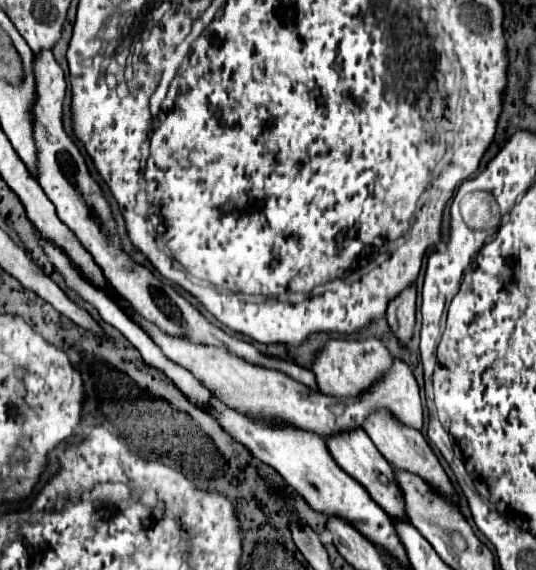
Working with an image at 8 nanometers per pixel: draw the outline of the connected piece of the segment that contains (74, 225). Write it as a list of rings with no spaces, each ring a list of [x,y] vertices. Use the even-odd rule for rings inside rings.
[[[43,51],[41,55],[35,55],[33,73],[35,73],[37,99],[31,105],[31,115],[33,115],[33,141],[37,143],[37,181],[39,181],[41,189],[45,191],[45,195],[49,197],[49,201],[55,205],[57,217],[77,235],[81,245],[93,255],[95,263],[103,269],[105,277],[119,291],[119,295],[125,297],[131,303],[131,307],[135,307],[141,313],[141,317],[149,319],[157,327],[161,327],[161,331],[165,331],[167,335],[185,337],[191,343],[227,349],[229,353],[245,359],[247,363],[281,371],[281,373],[289,375],[291,379],[307,385],[309,389],[319,391],[317,381],[313,379],[313,371],[307,371],[291,361],[265,357],[251,343],[247,343],[239,337],[229,337],[217,325],[209,323],[171,285],[165,285],[159,279],[155,279],[155,275],[149,269],[135,263],[133,257],[121,249],[109,203],[105,203],[101,187],[89,177],[85,159],[79,153],[77,145],[63,131],[61,107],[63,107],[63,99],[65,99],[65,77],[51,51]]]

